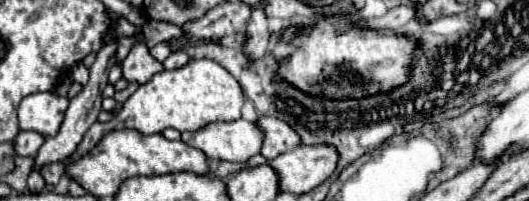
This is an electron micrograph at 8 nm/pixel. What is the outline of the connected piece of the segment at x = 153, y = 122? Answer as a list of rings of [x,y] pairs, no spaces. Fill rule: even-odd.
[[[191,59],[185,67],[173,69],[173,71],[161,71],[157,73],[149,83],[141,85],[121,107],[119,115],[113,117],[107,123],[95,123],[89,127],[85,133],[83,141],[75,149],[71,157],[65,161],[57,161],[53,165],[47,165],[41,169],[43,179],[49,185],[57,185],[61,177],[67,177],[67,167],[77,161],[77,157],[83,157],[97,145],[97,141],[117,129],[135,129],[141,135],[153,135],[161,133],[167,127],[173,127],[177,131],[197,131],[213,121],[235,121],[241,117],[241,107],[243,107],[243,89],[237,83],[237,79],[223,69],[219,63],[211,59]]]

